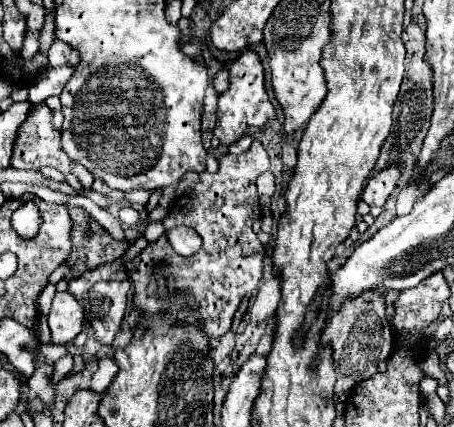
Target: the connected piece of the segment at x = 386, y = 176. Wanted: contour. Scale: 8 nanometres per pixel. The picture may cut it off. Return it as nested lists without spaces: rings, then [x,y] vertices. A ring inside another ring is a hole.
[[[389,165],[389,167],[385,167],[383,171],[375,173],[375,175],[367,181],[367,185],[365,185],[363,193],[361,193],[361,199],[363,199],[367,205],[383,207],[385,201],[387,201],[387,197],[393,193],[399,175],[401,175],[401,167],[399,167],[399,165]]]

